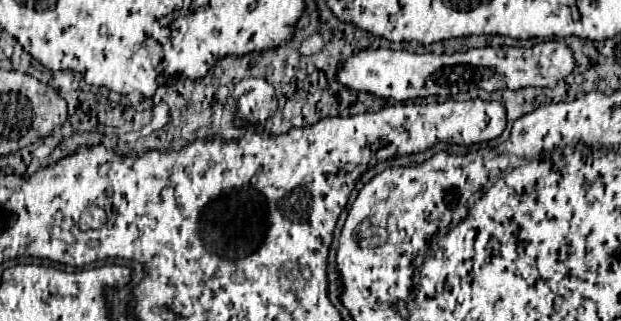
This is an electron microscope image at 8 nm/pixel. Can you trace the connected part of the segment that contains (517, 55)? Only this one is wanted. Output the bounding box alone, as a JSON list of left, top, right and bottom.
[495,42,575,90]

